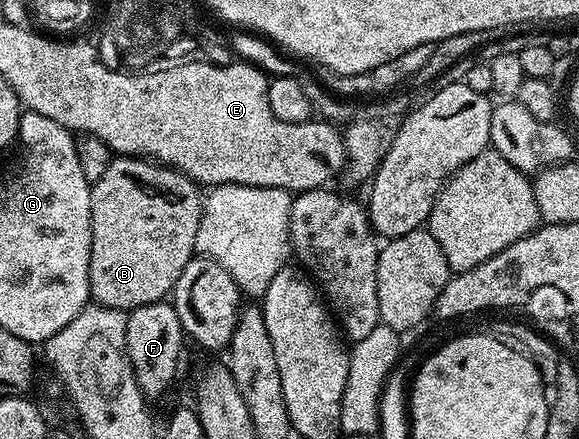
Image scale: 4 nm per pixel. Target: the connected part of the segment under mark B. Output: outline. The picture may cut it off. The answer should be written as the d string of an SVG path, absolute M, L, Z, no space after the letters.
M134 156L112 159L105 175L91 185L91 300L101 306L124 310L167 300L175 291L181 270L185 270L185 266L196 255L197 226L203 213L203 202L200 185L176 168Z

